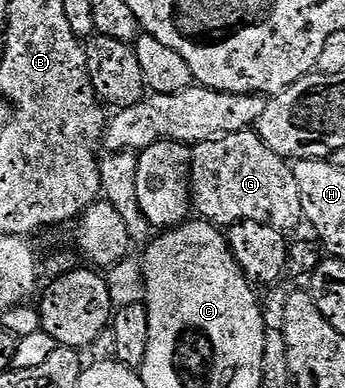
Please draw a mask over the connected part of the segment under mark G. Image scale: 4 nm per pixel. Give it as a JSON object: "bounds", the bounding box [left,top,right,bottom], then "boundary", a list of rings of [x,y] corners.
{"bounds":[190,131,302,231],"boundary":[[[256,131],[227,133],[210,141],[201,141],[192,149],[192,172],[190,174],[190,192],[201,218],[213,223],[228,221],[239,223],[253,221],[269,225],[281,231],[289,231],[296,224],[301,224],[302,195],[298,191],[298,179],[295,168],[287,160],[271,150]]]}

